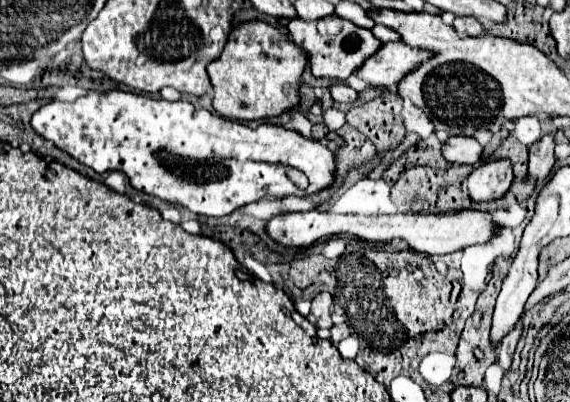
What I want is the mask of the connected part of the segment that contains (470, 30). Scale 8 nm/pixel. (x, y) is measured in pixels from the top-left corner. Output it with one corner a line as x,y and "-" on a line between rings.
456,16
452,26
454,26
454,30
458,34
466,34
466,36
478,36
478,34
484,32
482,24
476,18
472,18
472,16

